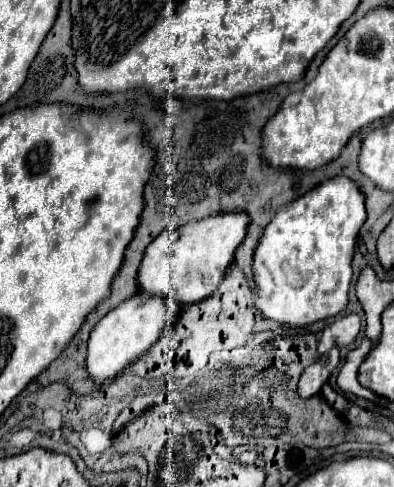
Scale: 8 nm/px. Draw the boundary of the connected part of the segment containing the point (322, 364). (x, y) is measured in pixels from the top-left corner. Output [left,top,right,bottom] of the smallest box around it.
[298,346,340,398]

